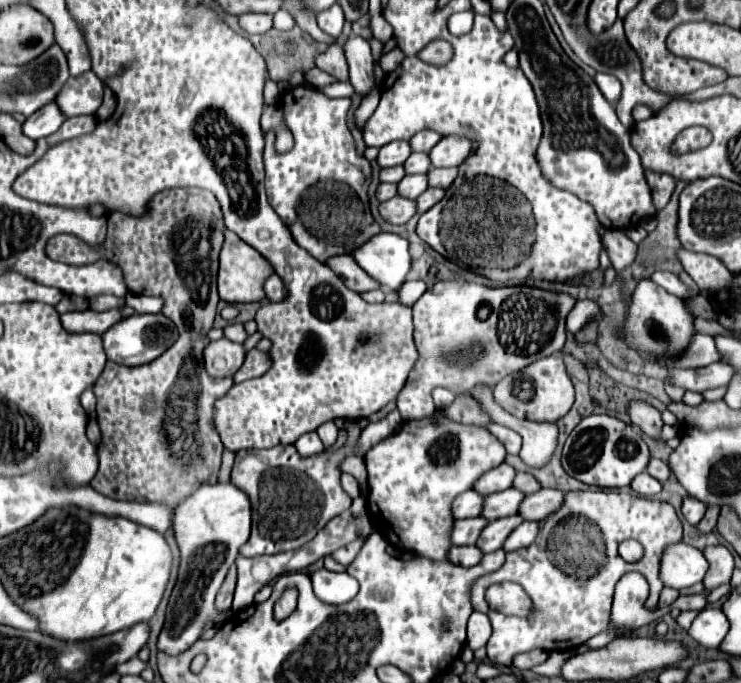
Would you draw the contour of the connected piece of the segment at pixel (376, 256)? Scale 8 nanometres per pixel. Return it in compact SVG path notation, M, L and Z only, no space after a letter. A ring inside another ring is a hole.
M389 232L375 234L351 254L373 280L381 282L383 290L397 290L411 268L409 242Z

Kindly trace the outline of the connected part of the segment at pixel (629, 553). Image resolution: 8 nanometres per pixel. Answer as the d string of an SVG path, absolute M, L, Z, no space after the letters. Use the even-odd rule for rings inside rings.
M624 541L618 547L620 556L627 562L636 562L643 556L643 547L637 541Z

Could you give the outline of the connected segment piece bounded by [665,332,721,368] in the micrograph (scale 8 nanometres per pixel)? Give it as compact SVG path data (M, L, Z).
M697 332L693 338L693 346L689 346L685 354L681 354L681 362L677 362L677 366L665 366L665 368L701 368L719 360L721 354L715 348L713 336Z

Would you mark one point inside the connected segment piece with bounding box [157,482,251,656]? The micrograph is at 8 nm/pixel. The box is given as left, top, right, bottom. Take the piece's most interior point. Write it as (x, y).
(211, 525)

